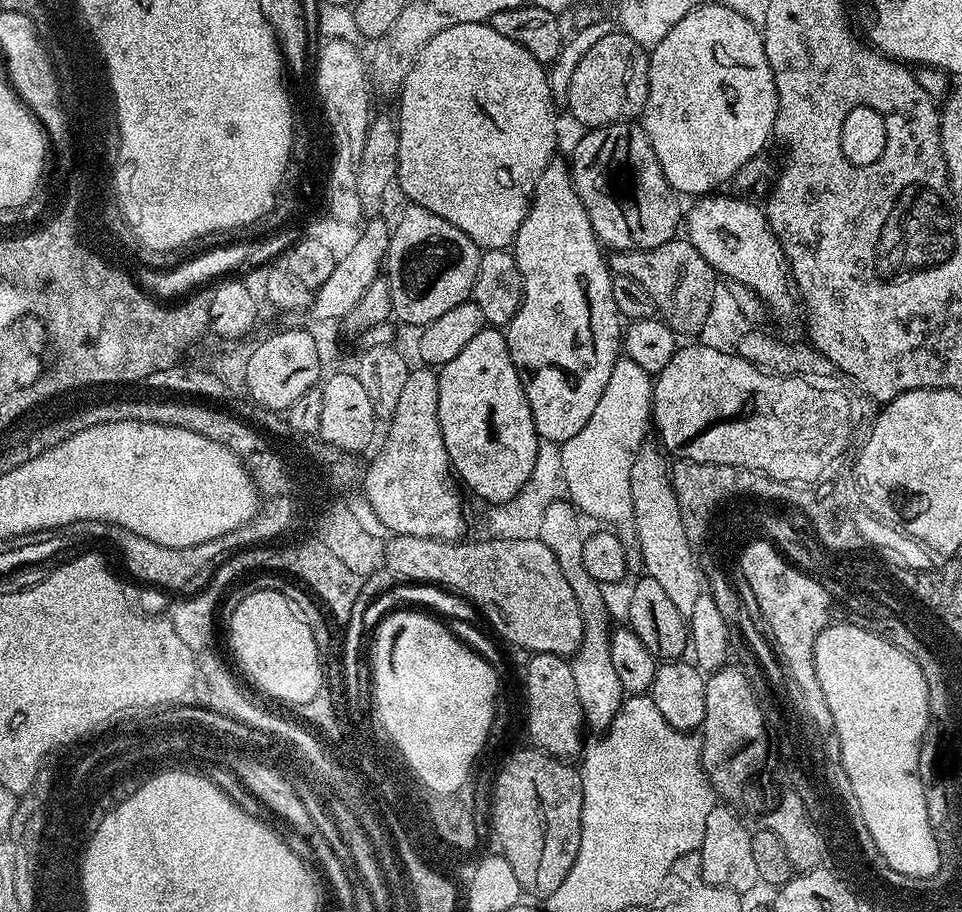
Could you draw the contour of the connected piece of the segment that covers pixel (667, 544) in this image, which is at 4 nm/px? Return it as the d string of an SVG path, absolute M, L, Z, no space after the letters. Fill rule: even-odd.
M645 442L636 449L630 466L630 498L632 515L630 524L636 527L636 544L640 547L643 571L654 582L659 582L662 591L674 602L678 614L687 618L698 603L706 581L698 563L694 544L688 540L682 526L678 498L672 485L672 469L667 455L655 443Z

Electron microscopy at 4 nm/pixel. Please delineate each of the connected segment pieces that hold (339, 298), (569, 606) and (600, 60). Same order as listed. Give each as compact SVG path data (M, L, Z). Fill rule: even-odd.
M380 218L369 219L359 229L359 231L361 230L360 237L349 246L345 256L341 255L337 259L330 278L326 278L326 282L322 282L322 286L315 289L310 309L310 316L313 316L314 319L343 321L344 316L350 314L350 310L354 310L358 298L362 298L362 294L366 294L370 282L381 279L392 237L392 228L384 225L382 221L383 219Z
M392 534L383 541L383 567L387 570L389 568L394 575L401 576L404 580L437 584L438 587L469 600L492 623L491 631L501 641L509 640L510 643L525 648L525 653L549 652L555 656L571 657L582 642L584 623L578 610L578 602L574 598L574 590L570 590L570 582L566 582L566 574L562 574L558 558L550 554L550 546L546 546L539 538L520 541L480 538L477 544L464 543Z
M613 30L606 34L606 38L598 38L598 42L594 42L594 46L590 46L586 54L582 54L578 66L574 66L574 75L568 83L567 111L572 111L573 118L578 123L585 124L583 127L588 130L607 124L632 122L643 117L648 93L648 58L649 53L625 32Z

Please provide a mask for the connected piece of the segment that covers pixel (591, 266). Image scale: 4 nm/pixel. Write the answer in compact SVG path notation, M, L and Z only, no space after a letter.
M560 158L553 159L536 184L532 207L514 241L524 293L518 314L506 325L506 335L510 358L514 358L518 378L526 390L526 402L530 402L536 434L541 441L555 446L574 438L574 434L590 422L590 414L594 414L594 406L598 406L598 398L602 398L602 390L606 390L606 382L610 382L610 374L622 356L622 317L615 305L614 276L605 257L600 257L600 251L602 245L596 238L586 206L572 184L569 165L565 161L563 164Z

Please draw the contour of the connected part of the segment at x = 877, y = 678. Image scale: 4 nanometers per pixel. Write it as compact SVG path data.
M832 622L818 634L814 646L814 666L818 670L818 682L822 686L826 706L830 706L830 712L833 714L832 728L838 736L838 742L841 743L841 754L844 761L848 761L845 772L849 776L850 796L856 799L855 807L862 812L862 817L866 818L869 834L877 843L882 858L898 874L906 876L909 880L924 880L934 876L941 869L940 842L937 834L928 829L928 816L924 816L926 799L923 784L917 779L916 772L912 772L912 768L916 768L916 740L920 740L920 728L924 728L924 723L930 720L928 714L928 683L926 678L923 677L922 670L919 669L918 662L914 662L914 658L910 658L910 654L906 654L901 648L894 646L889 640L882 638L876 632L860 628L849 622L842 622L842 624Z

